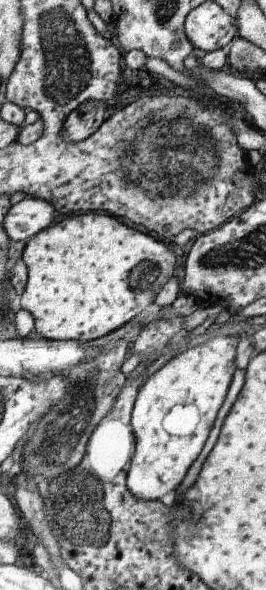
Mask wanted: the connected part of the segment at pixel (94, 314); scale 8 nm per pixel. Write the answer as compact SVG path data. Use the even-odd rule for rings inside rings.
M98 212L75 214L70 215L69 218L65 217L59 221L55 220L51 226L41 230L41 232L35 234L34 237L31 237L29 241L26 241L22 260L27 265L28 281L23 295L18 298L18 305L28 310L34 316L35 329L43 338L54 339L55 341L78 341L84 343L113 333L114 330L121 328L137 317L139 313L143 313L149 309L149 306L155 302L163 286L167 284L167 281L170 280L173 272L175 272L175 254L173 254L163 242L159 242L159 240L151 238L149 234L125 225L123 222L120 222L117 217L109 213Z

